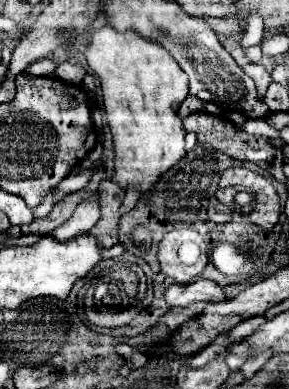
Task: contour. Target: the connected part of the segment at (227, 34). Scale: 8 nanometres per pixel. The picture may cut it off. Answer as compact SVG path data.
M231 16L231 18L207 18L207 24L215 30L217 38L219 38L221 44L229 50L229 54L231 54L241 66L245 66L245 64L247 64L247 58L243 56L243 50L239 48L241 30L239 30L237 20L239 20L237 16Z

